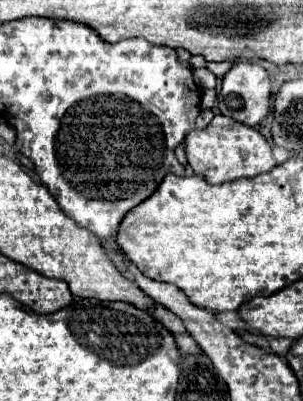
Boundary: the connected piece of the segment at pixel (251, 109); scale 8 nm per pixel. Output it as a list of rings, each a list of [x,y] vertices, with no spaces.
[[[237,62],[223,78],[219,92],[219,112],[241,124],[257,126],[271,112],[271,80],[265,68],[253,62]]]

